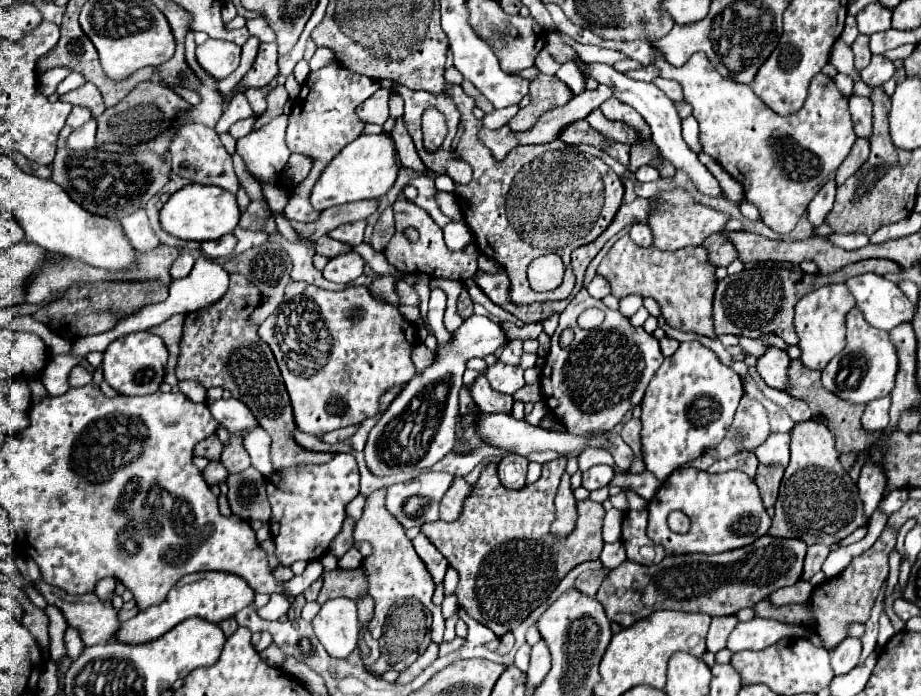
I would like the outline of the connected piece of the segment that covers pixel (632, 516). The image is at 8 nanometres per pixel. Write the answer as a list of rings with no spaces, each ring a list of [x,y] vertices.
[[[629,510],[623,518],[623,546],[627,550],[627,560],[651,566],[659,564],[665,556],[665,552],[655,546],[647,534],[647,510]]]

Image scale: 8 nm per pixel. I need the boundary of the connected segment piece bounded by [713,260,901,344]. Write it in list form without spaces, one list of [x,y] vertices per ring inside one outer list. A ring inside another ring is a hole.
[[[865,260],[857,262],[853,266],[847,266],[845,270],[839,270],[835,274],[823,276],[823,274],[799,274],[793,270],[783,270],[777,266],[765,266],[765,268],[753,268],[753,270],[741,270],[739,274],[727,276],[717,282],[715,298],[713,298],[713,326],[715,334],[743,334],[747,338],[757,338],[765,332],[775,332],[781,336],[787,344],[797,344],[797,334],[793,330],[793,308],[795,304],[809,292],[845,282],[851,276],[875,272],[875,274],[887,274],[887,272],[901,272],[901,266],[893,260]]]

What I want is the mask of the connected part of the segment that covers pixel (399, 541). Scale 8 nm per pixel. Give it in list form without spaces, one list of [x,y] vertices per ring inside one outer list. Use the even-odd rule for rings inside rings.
[[[385,488],[379,492],[373,492],[367,498],[365,504],[365,512],[363,518],[357,522],[355,532],[353,532],[355,540],[367,540],[373,548],[373,552],[363,560],[363,570],[365,570],[365,578],[369,582],[369,596],[375,600],[375,616],[369,622],[367,630],[373,638],[381,636],[381,626],[385,624],[385,614],[389,610],[389,606],[393,606],[393,602],[397,602],[397,598],[409,598],[409,594],[413,594],[413,598],[421,598],[421,602],[425,602],[425,606],[429,606],[429,612],[433,616],[433,642],[443,642],[443,628],[445,628],[445,618],[441,612],[441,606],[435,606],[431,602],[435,584],[431,574],[427,572],[425,564],[421,562],[421,558],[417,556],[411,540],[405,536],[405,530],[401,524],[397,524],[397,520],[385,510]]]

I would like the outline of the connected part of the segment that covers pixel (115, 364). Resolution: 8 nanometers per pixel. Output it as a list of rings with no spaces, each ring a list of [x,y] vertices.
[[[135,332],[123,338],[117,338],[105,350],[105,358],[103,358],[105,382],[119,394],[127,394],[127,396],[153,394],[159,390],[163,382],[167,356],[169,354],[163,340],[151,332]]]

